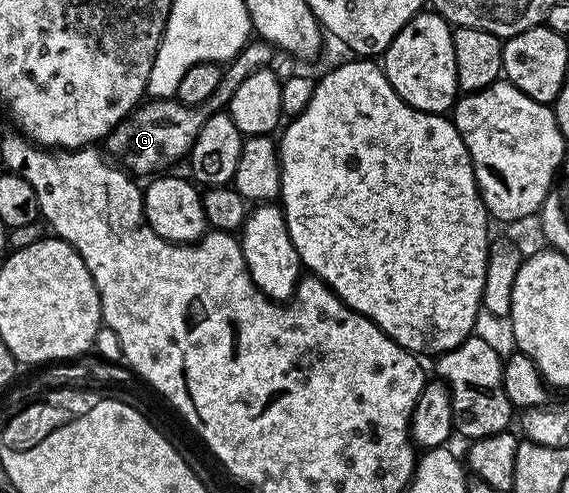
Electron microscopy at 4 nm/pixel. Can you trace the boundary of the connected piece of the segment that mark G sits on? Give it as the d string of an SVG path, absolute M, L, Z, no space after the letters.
M250 41L234 59L225 64L215 92L203 103L188 105L173 98L157 98L141 104L106 136L104 147L107 147L105 147L107 154L111 158L114 156L120 159L118 161L123 168L135 176L146 174L149 176L158 170L169 168L166 166L180 158L183 160L195 143L204 121L217 111L226 111L232 101L232 93L240 89L244 77L252 77L252 73L256 73L259 69L269 68L270 58L273 55L276 55L276 51L269 43Z

